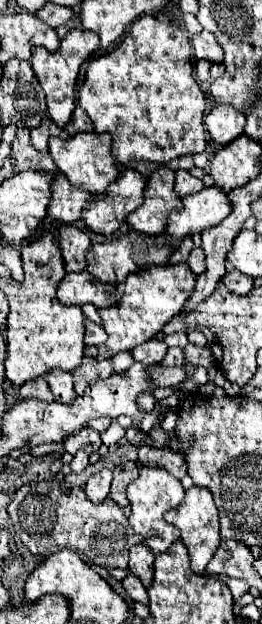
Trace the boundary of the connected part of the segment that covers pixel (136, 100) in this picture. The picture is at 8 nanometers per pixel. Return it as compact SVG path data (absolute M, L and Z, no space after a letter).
M141 16L131 24L121 44L89 62L85 82L79 90L79 106L85 108L93 120L95 132L109 132L113 136L113 156L117 162L127 164L129 160L147 162L169 162L185 154L203 152L207 146L207 130L203 126L205 116L205 94L193 78L193 46L185 30L159 22L155 16Z

